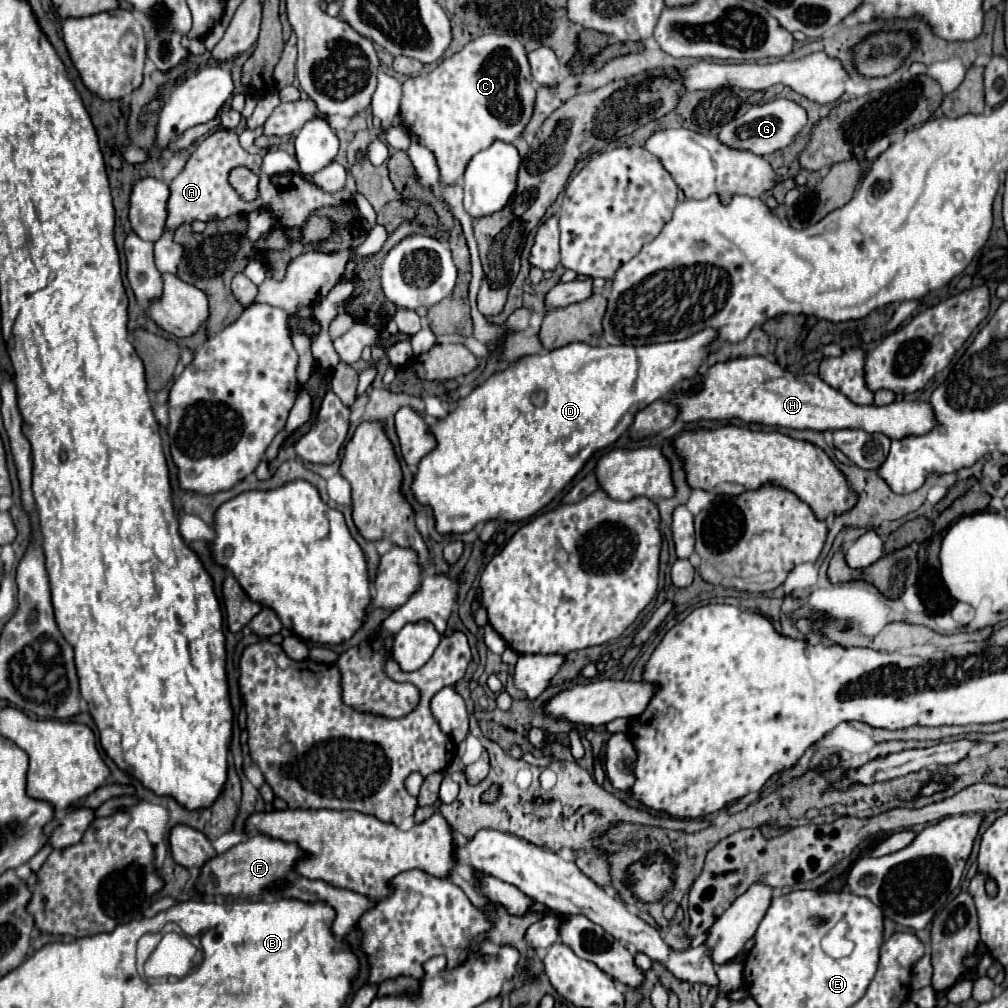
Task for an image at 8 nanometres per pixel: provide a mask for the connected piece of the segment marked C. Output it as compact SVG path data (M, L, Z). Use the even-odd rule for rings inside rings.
M491 33L473 39L459 53L455 53L449 59L443 59L431 73L409 77L403 83L401 117L405 121L407 131L415 133L421 139L421 143L435 153L441 171L441 183L449 185L459 179L459 175L465 171L467 161L475 153L487 149L495 139L507 143L515 141L533 113L533 101L535 89L531 85L525 47L511 35Z

